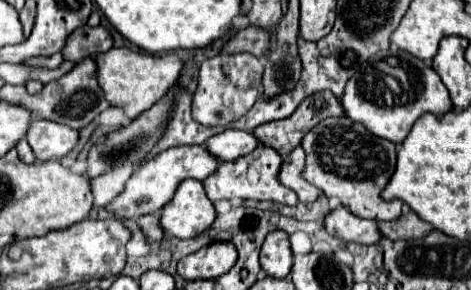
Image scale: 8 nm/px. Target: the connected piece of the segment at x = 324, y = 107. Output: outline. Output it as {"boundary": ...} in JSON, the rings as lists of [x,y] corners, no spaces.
{"boundary":[[[320,91],[304,99],[290,117],[280,119],[280,121],[262,123],[252,133],[262,145],[276,149],[280,155],[288,155],[288,151],[300,145],[302,137],[320,119],[336,117],[336,115],[344,115],[340,101],[336,99],[336,95],[332,95],[332,91]]]}

